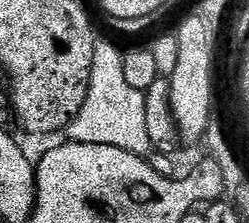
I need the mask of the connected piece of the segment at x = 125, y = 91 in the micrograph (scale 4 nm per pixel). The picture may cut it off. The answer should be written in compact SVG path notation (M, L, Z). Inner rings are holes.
M97 40L94 44L94 68L90 72L90 88L86 92L86 104L74 116L66 131L67 141L78 144L110 144L110 148L122 148L147 156L153 153L150 135L146 129L146 100L144 91L133 88L126 81L122 69L124 55L121 47L112 42Z

